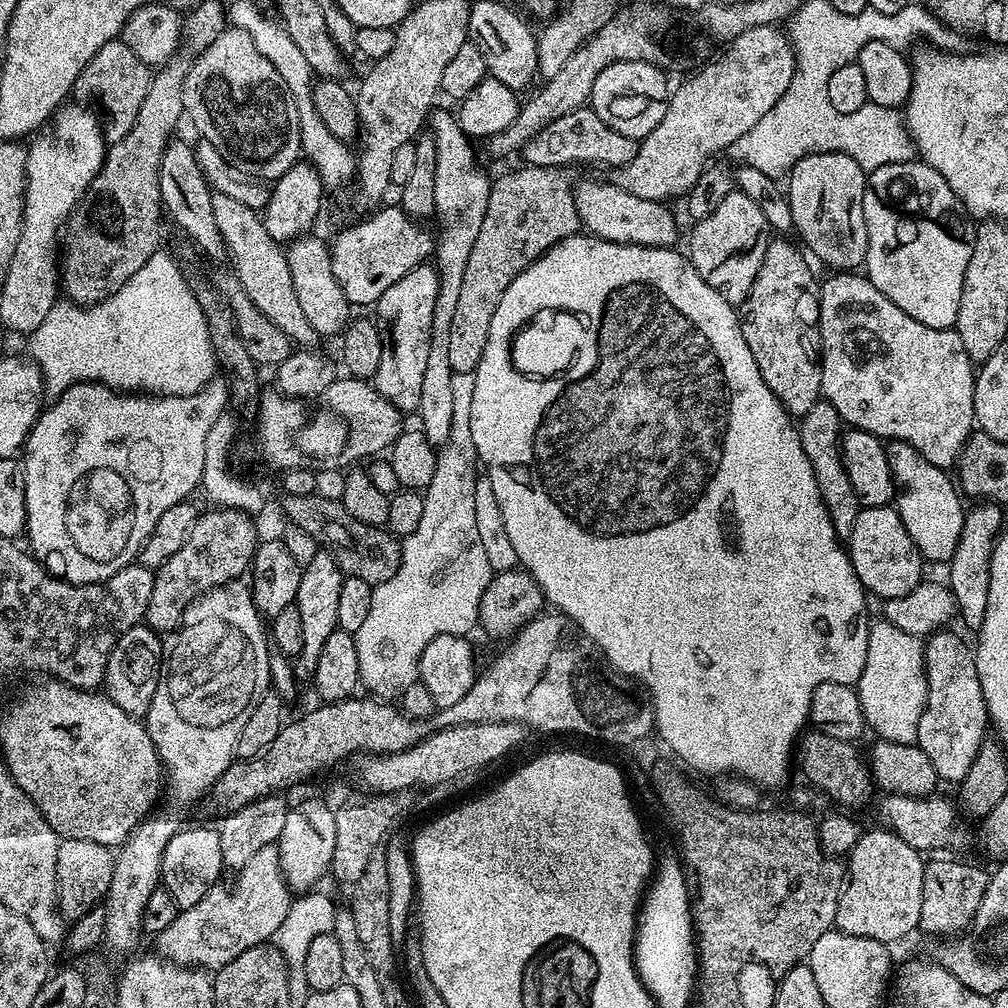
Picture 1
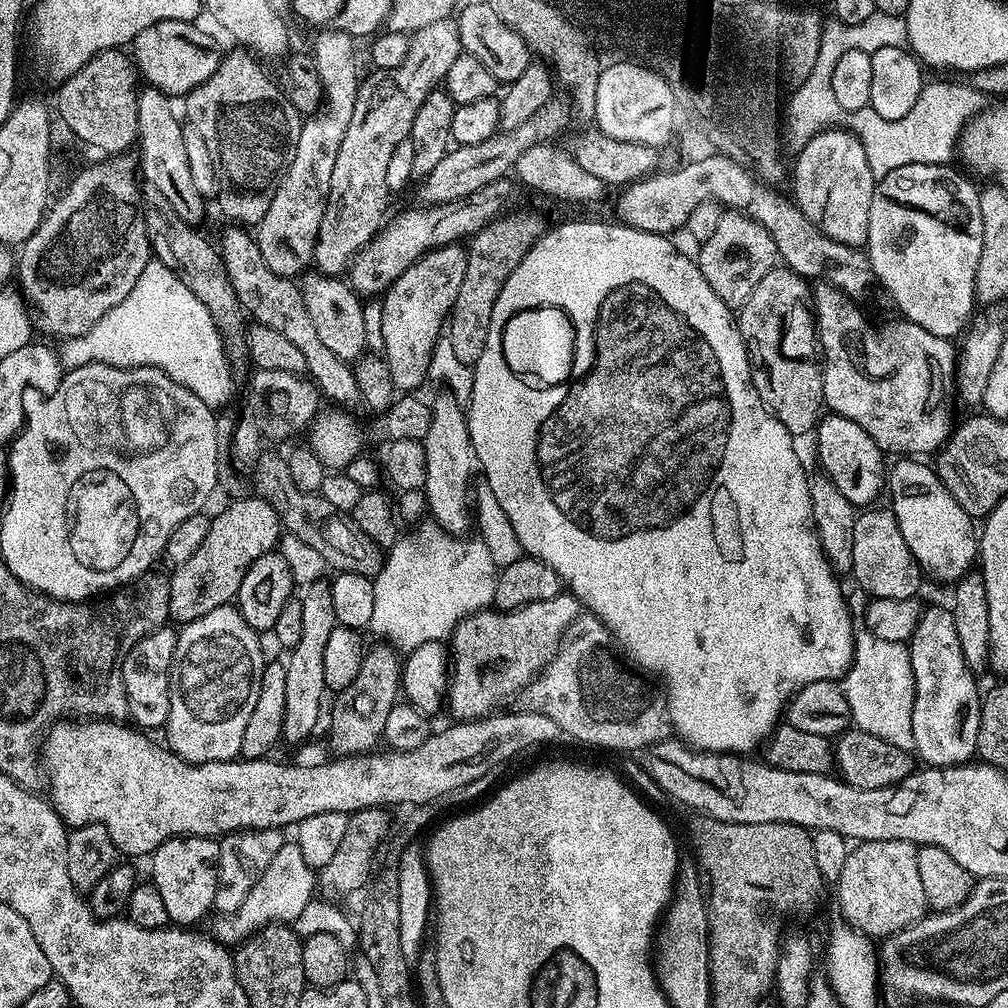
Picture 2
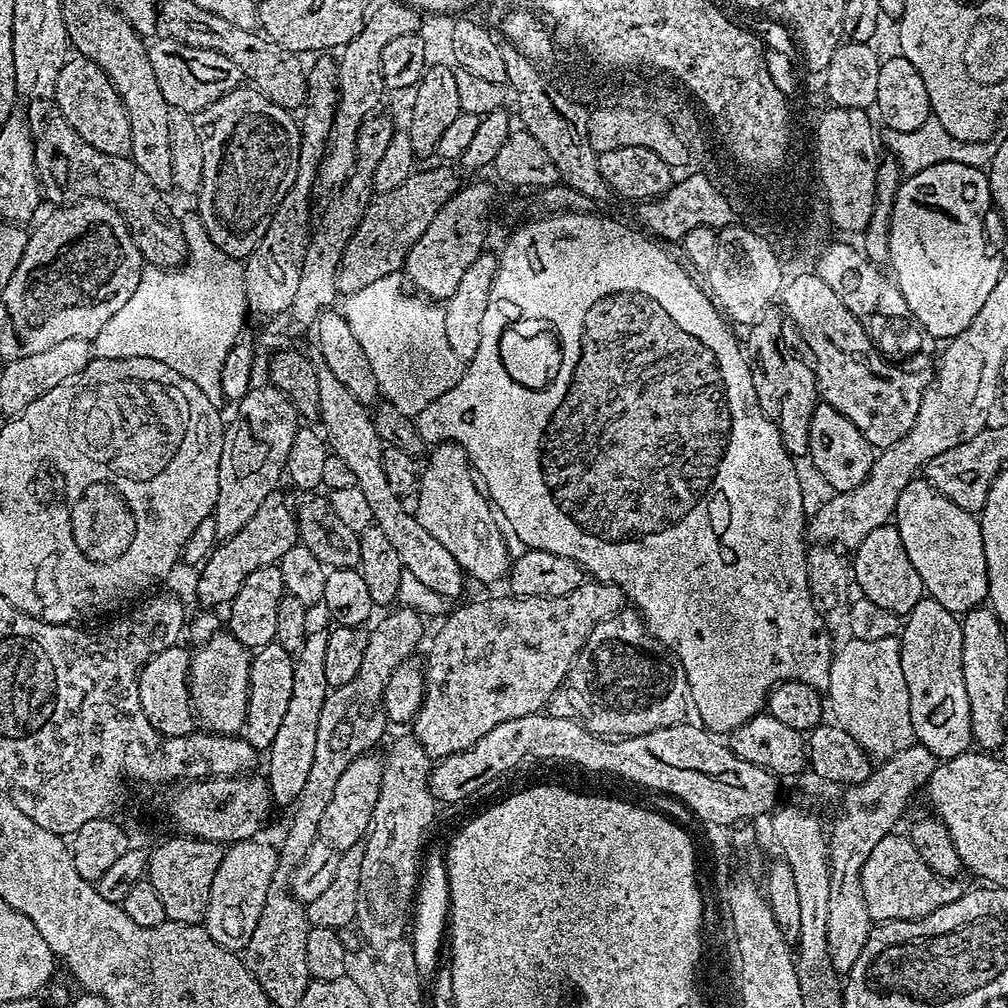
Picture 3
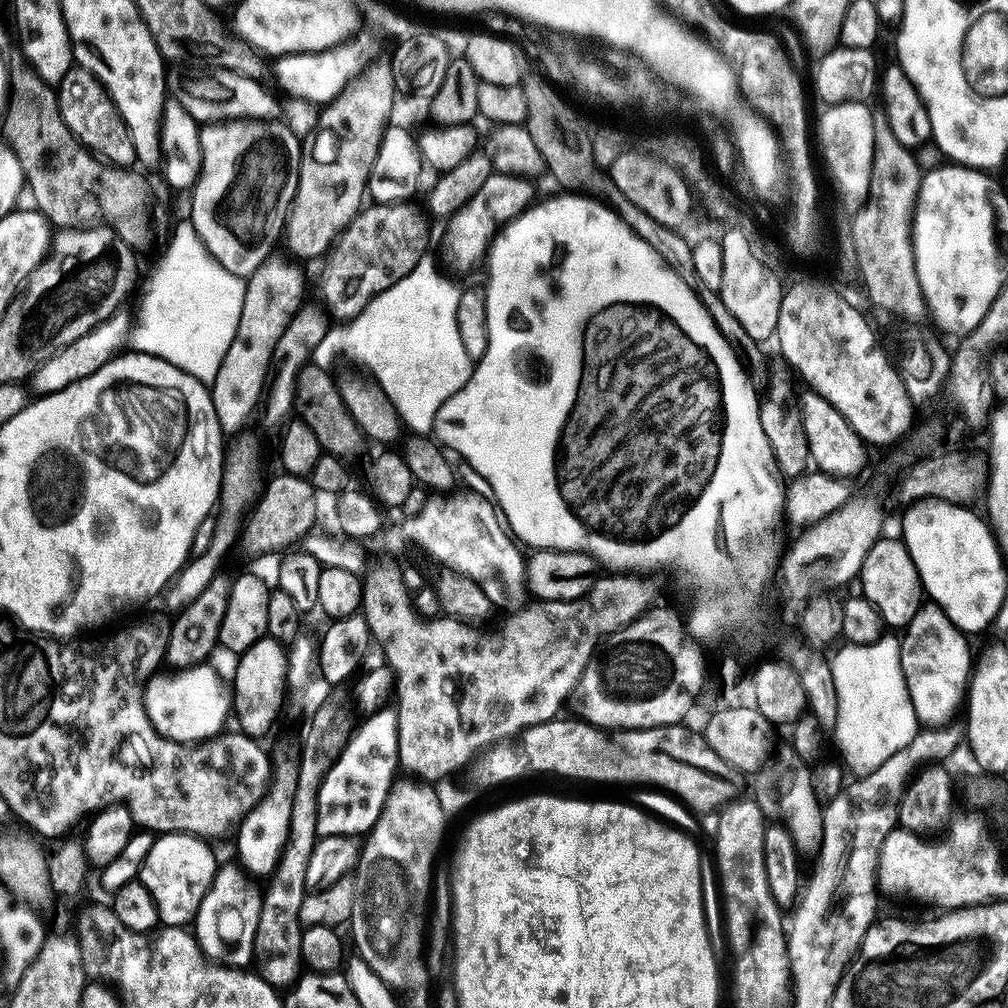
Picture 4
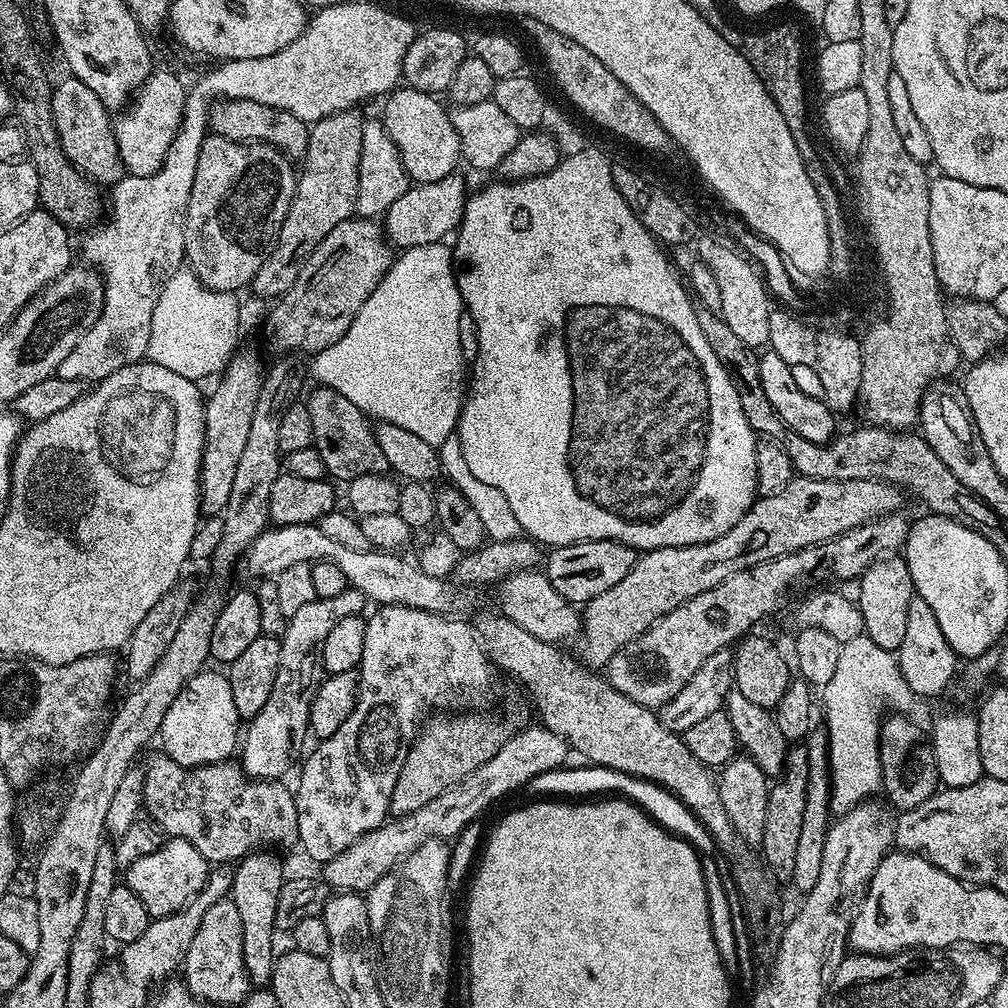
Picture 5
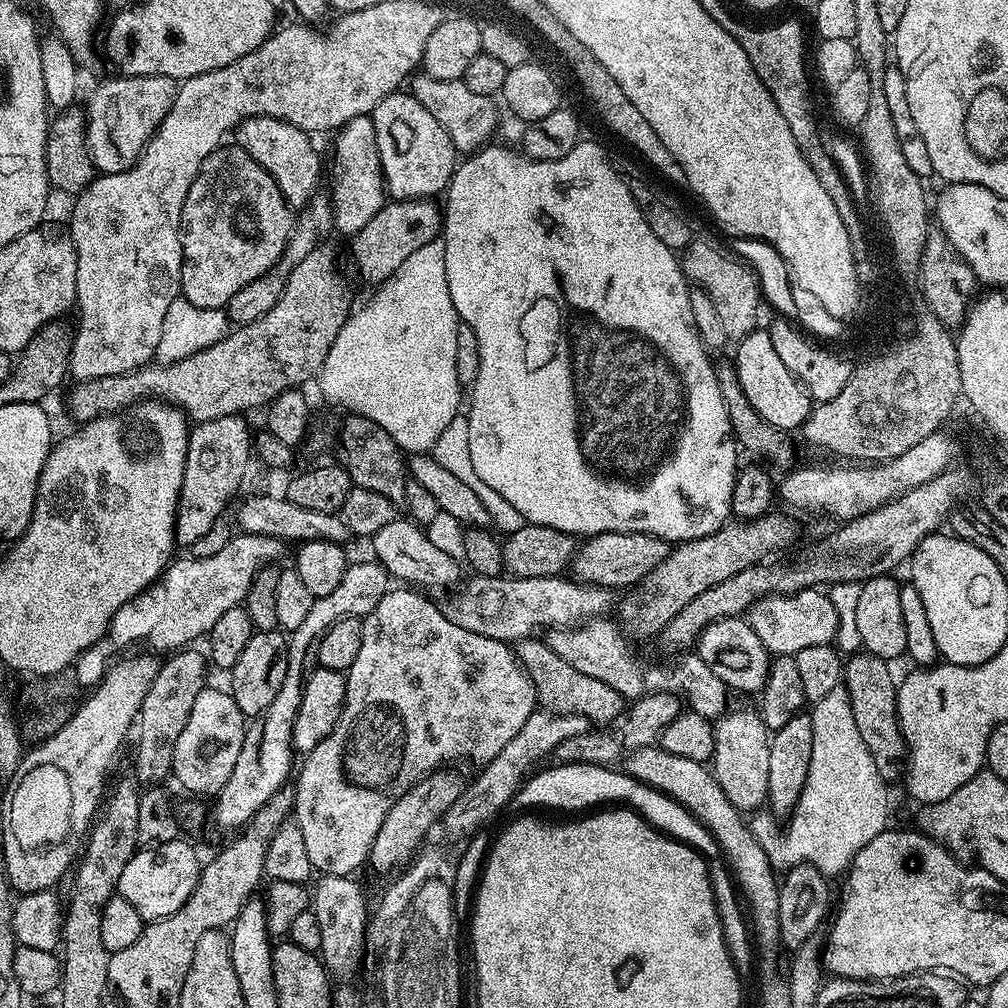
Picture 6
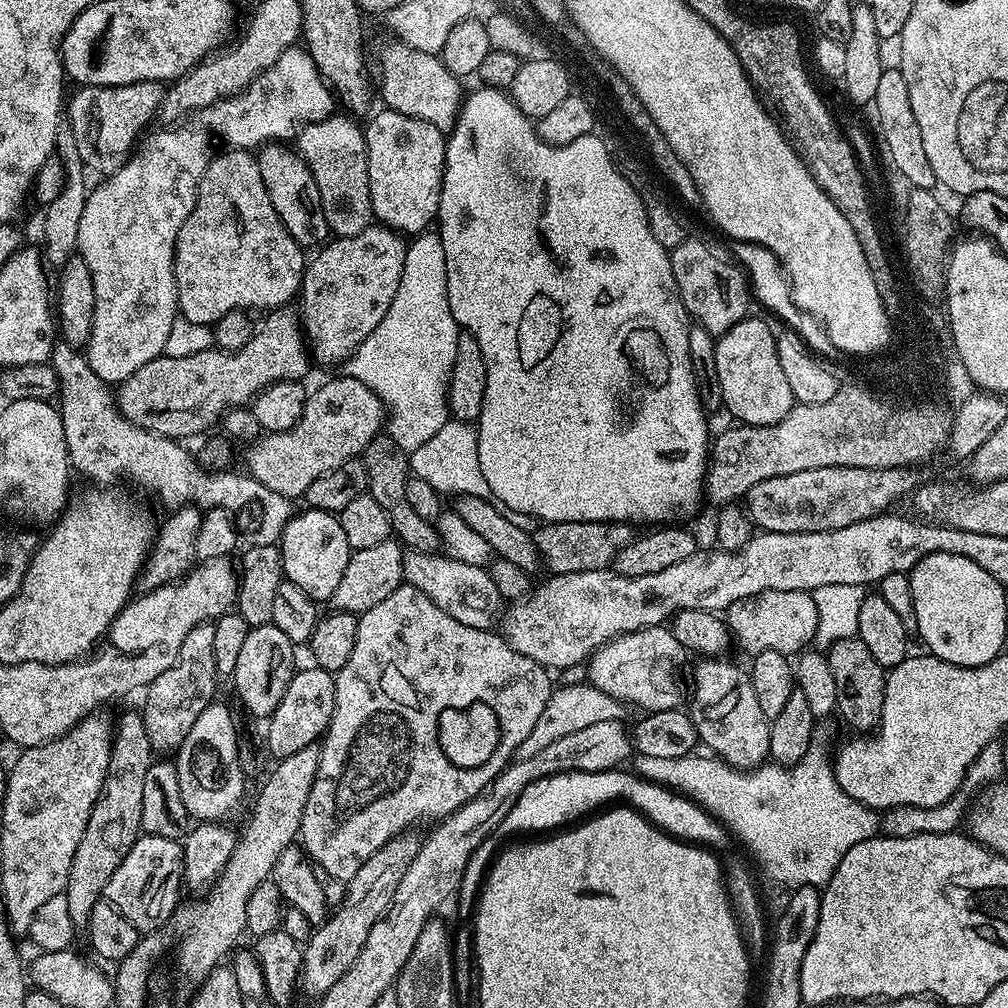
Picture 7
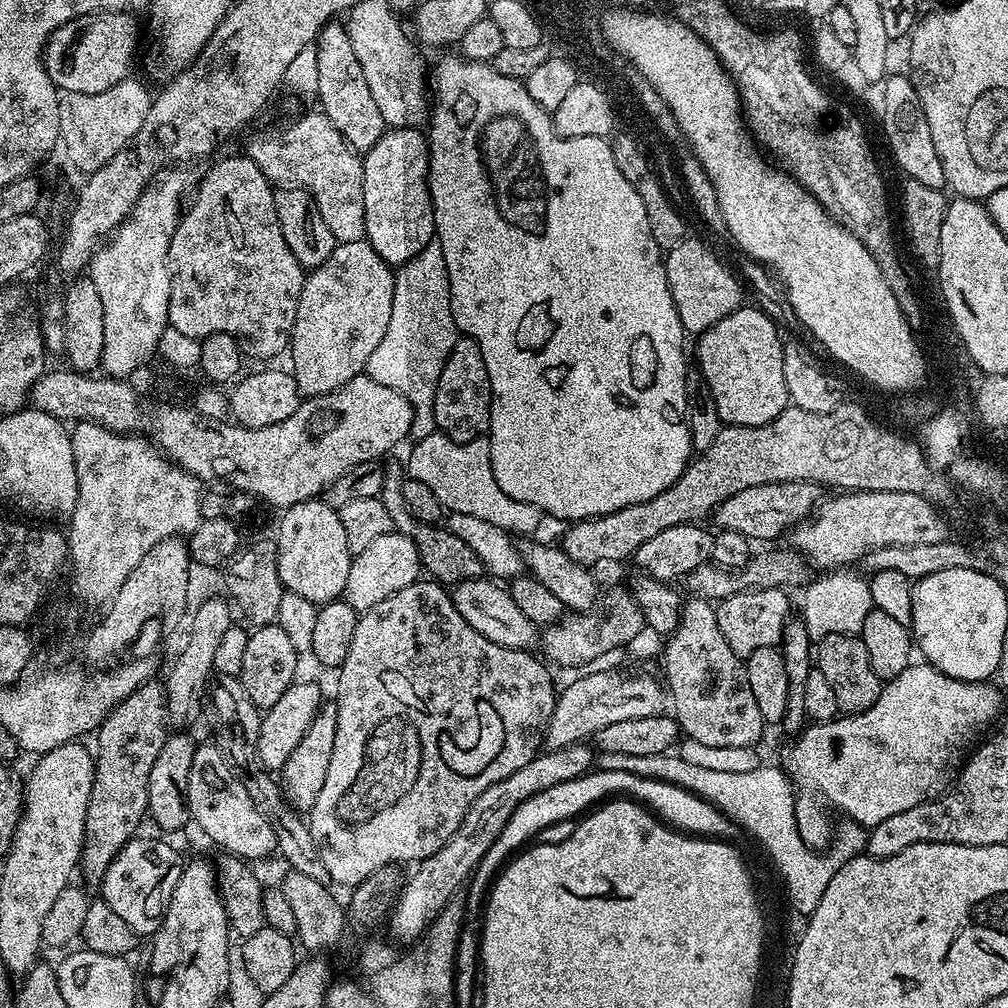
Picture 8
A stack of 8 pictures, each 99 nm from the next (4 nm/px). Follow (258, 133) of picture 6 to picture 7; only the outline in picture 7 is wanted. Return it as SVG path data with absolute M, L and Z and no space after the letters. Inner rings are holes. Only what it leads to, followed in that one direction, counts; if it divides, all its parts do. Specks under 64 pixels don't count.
M269 142L263 145L259 149L258 159L262 182L266 182L270 202L274 202L274 210L278 210L278 218L282 218L282 226L286 226L290 238L294 238L294 242L302 246L323 245L329 239L330 229L326 214L322 210L318 182L314 182L314 174L308 163L301 158L295 147L284 142Z

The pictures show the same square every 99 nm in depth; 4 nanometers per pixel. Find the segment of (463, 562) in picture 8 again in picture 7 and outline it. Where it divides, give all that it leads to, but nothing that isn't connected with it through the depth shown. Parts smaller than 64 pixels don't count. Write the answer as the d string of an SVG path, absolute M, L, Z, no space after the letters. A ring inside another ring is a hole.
M387 434L375 436L366 446L362 454L366 474L368 475L367 495L373 496L386 510L386 514L392 520L394 536L405 549L413 552L436 552L441 547L439 534L436 532L436 525L430 521L424 521L410 508L406 500L406 484L410 477L410 456L403 452L392 437Z

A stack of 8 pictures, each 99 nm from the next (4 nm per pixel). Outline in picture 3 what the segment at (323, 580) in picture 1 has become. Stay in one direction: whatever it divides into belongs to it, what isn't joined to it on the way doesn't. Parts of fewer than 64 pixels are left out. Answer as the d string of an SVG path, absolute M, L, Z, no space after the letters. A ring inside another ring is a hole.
M309 631L304 637L304 643L298 649L298 655L294 660L294 686L290 690L290 698L286 710L280 719L280 725L276 727L276 733L272 739L272 745L266 749L268 756L268 772L266 779L268 789L272 792L272 799L277 805L291 805L296 795L302 790L306 782L306 774L310 772L310 762L314 760L314 738L318 726L318 714L322 710L323 700L330 692L330 685L326 682L326 635L323 631Z

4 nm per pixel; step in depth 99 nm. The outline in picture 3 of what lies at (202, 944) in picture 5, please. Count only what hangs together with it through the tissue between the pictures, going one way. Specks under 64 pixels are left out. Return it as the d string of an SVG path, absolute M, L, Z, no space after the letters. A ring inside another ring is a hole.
M260 838L238 840L223 853L220 865L208 891L208 905L204 907L204 929L224 948L237 954L248 945L254 926L258 926L258 914L262 914L262 902L278 872L278 852L275 847L263 844Z

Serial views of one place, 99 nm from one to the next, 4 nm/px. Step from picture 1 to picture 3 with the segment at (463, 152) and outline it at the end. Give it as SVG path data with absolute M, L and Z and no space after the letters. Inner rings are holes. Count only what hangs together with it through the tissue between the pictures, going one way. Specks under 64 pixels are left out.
M440 442L432 453L429 451L428 469L418 476L418 510L415 518L426 528L427 533L434 535L442 542L446 550L457 559L458 566L463 568L469 577L474 576L484 584L492 584L503 577L510 567L510 557L502 534L498 534L498 522L494 522L493 505L487 495L474 486L473 467L468 463L466 450L460 444Z

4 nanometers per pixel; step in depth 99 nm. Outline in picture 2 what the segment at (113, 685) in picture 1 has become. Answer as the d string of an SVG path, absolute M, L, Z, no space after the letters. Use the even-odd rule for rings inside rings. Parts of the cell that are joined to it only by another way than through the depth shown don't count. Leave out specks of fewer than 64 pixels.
M165 626L156 632L151 632L149 636L143 636L138 643L125 654L120 665L122 678L124 679L124 689L128 699L128 715L131 723L140 730L152 730L148 728L163 729L168 723L170 714L170 674L172 673L172 659L176 649L177 629L172 626Z

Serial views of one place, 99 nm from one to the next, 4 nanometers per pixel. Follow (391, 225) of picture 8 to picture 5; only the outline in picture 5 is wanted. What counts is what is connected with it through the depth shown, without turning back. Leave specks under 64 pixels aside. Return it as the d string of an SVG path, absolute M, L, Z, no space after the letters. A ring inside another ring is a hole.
M400 86L387 93L383 101L382 119L386 134L390 134L402 158L402 166L409 181L417 184L438 182L438 178L453 175L457 171L456 163L459 165L462 160L458 134L452 125L451 115L436 100L439 99L433 93Z

